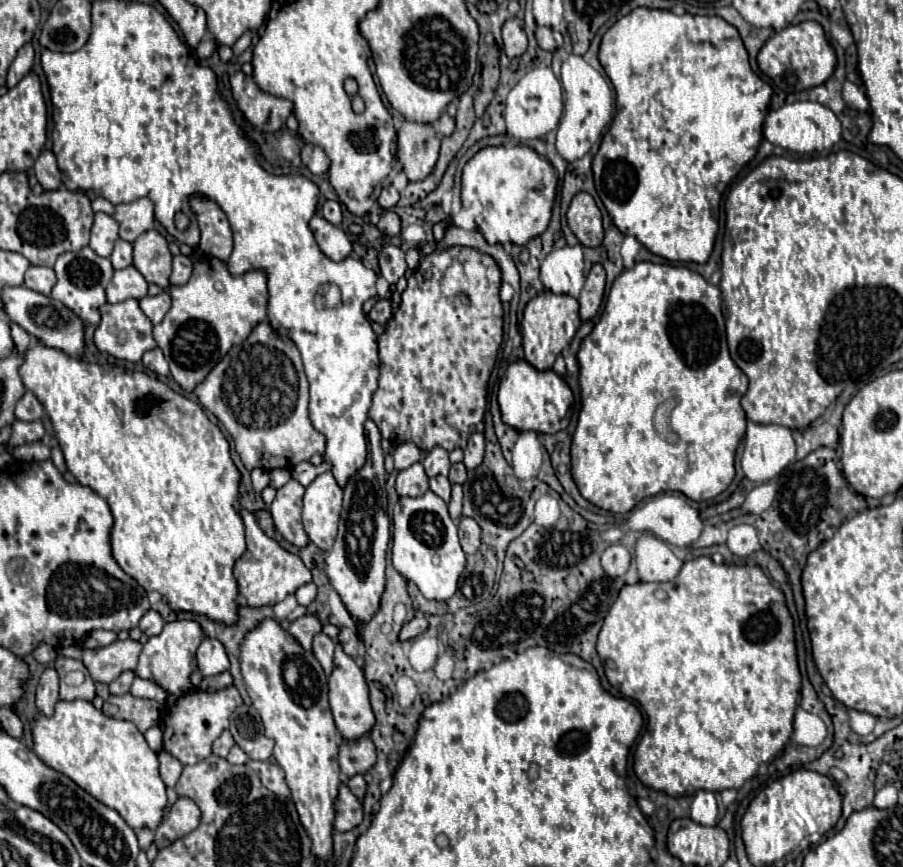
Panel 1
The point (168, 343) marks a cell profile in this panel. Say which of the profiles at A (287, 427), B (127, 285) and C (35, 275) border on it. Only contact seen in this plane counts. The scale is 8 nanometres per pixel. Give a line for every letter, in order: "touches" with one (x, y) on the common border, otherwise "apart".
A: touches (226, 354)
B: apart
C: apart

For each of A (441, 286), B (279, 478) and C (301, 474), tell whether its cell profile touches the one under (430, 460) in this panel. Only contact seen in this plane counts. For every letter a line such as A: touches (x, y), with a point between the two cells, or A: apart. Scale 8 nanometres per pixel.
A: touches (437, 446)
B: apart
C: apart

